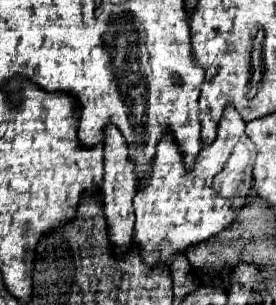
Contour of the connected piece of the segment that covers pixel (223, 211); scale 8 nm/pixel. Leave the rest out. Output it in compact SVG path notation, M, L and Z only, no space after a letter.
M226 106L222 120L218 122L214 142L202 146L192 168L186 168L184 154L180 152L178 142L172 140L172 134L168 130L162 134L156 146L156 154L150 162L150 172L144 180L140 180L140 186L136 188L134 196L134 238L138 246L146 252L144 260L148 266L154 266L156 262L170 264L174 252L204 242L224 230L230 222L234 222L236 214L232 212L232 202L216 194L212 180L226 164L234 144L250 142L250 138L244 134L244 124L246 122L240 118L240 112L236 112L236 108L232 106Z

